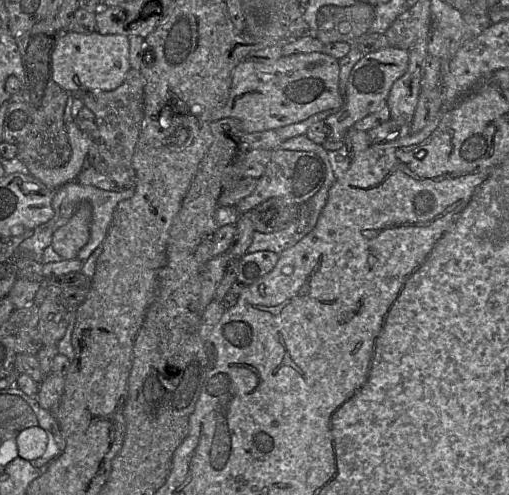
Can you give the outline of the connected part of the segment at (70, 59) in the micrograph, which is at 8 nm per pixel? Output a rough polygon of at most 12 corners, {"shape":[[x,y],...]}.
{"shape":[[64,31],[53,79],[66,92],[112,91],[129,38]]}

